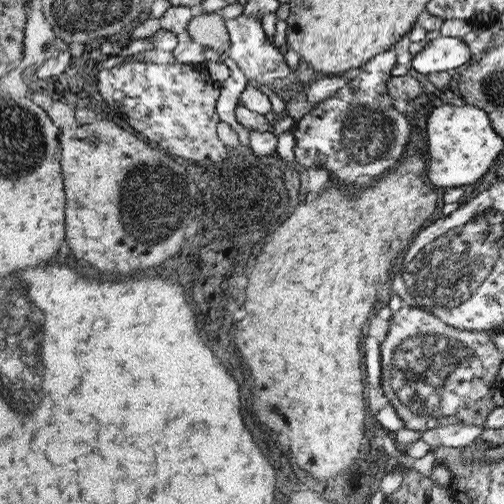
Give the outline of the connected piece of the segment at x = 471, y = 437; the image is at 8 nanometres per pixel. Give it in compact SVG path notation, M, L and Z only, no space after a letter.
M456 423L450 425L444 425L443 427L428 429L422 432L422 437L428 445L431 446L430 450L436 449L439 446L456 447L460 448L476 443L478 436L481 434L481 430L486 426L478 426L472 423Z

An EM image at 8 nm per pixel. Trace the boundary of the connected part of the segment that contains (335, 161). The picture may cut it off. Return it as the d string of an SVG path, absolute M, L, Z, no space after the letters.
M394 44L360 67L358 76L348 85L316 103L306 118L296 121L291 128L296 139L295 163L302 164L307 170L315 164L327 169L331 178L329 185L337 183L342 187L342 184L358 182L362 176L380 176L400 162L408 144L410 124L404 114L394 110L386 88L392 66L396 66L398 60L396 56L398 46Z

